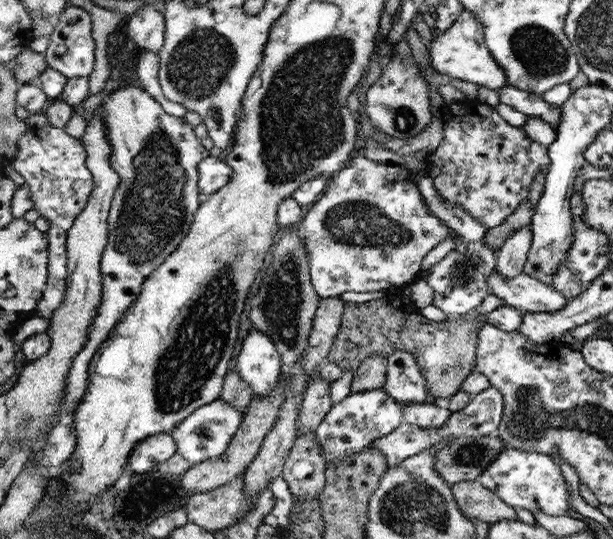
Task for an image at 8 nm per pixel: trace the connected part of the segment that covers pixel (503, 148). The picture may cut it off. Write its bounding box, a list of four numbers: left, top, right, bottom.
[427,99,550,229]

